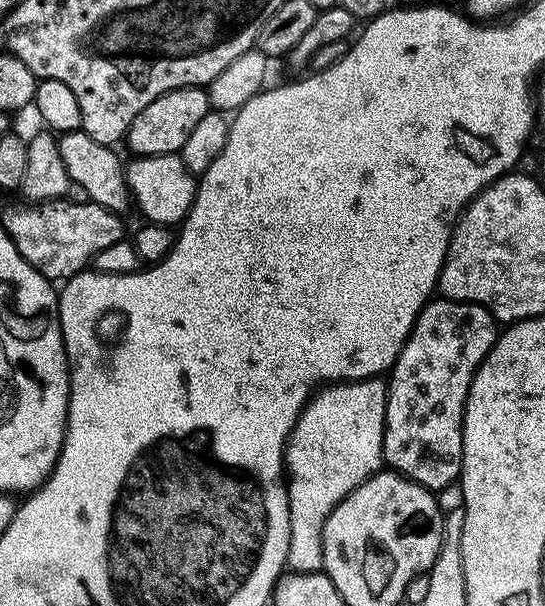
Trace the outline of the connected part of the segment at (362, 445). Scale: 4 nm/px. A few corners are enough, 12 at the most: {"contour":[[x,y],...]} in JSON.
{"contour":[[387,382],[327,384],[284,454],[293,572],[328,515],[383,468]]}

